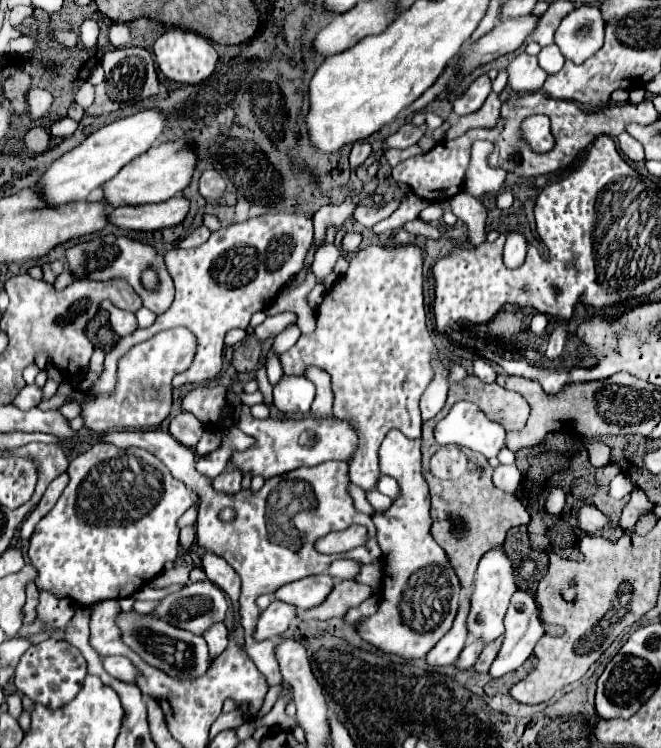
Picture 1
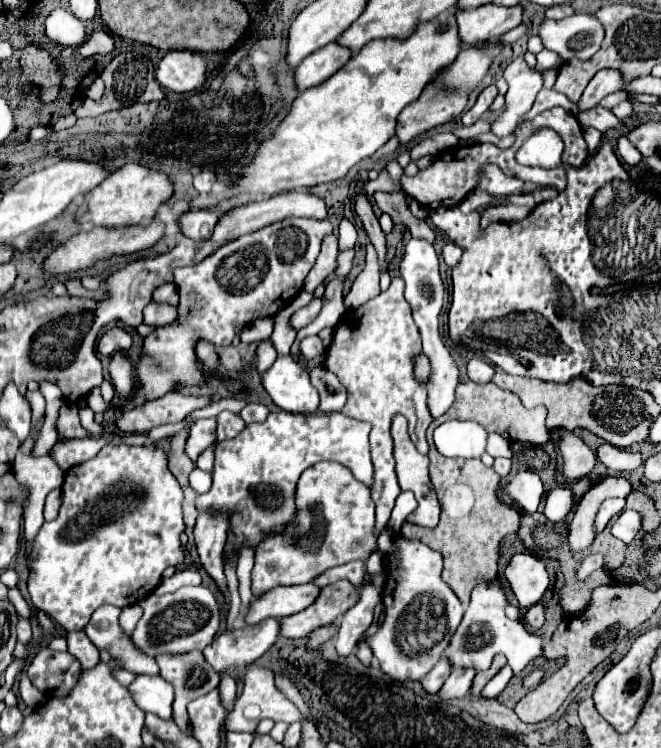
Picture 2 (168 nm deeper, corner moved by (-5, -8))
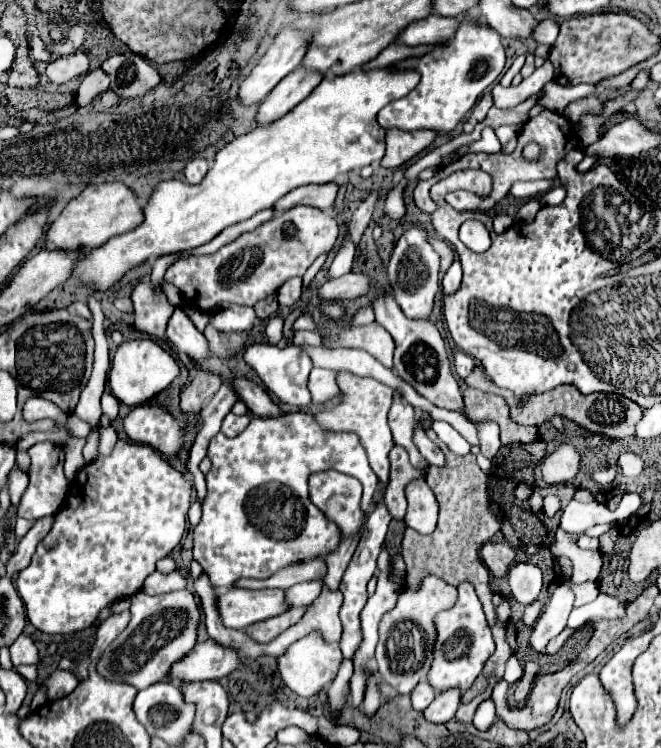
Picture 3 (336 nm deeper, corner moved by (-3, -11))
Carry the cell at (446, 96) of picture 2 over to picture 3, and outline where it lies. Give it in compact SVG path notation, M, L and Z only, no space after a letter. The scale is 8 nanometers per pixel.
M389 128L387 130L387 154L383 156L381 166L385 168L403 166L407 160L417 156L421 150L425 150L435 138L437 138L437 132L429 132L429 130L401 132L399 128Z

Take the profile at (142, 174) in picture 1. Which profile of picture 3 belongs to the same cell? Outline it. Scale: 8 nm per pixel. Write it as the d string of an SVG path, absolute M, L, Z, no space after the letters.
M119 180L103 182L103 184L89 184L77 198L73 198L65 210L57 216L47 232L47 242L55 248L99 248L109 238L125 234L137 224L141 224L143 214L141 206L137 204L137 194L129 186Z

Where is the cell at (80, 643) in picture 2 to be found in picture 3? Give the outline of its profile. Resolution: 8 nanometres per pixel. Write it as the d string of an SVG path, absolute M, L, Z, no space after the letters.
M55 670L43 684L45 684L45 696L49 700L57 700L63 698L67 694L71 694L71 690L77 686L77 676L73 676L73 672L65 672L65 670Z

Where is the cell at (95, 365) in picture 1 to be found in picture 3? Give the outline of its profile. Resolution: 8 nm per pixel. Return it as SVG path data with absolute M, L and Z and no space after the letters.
M103 394L101 396L101 406L103 406L103 412L113 420L117 416L117 408L119 408L119 400L113 396L113 394Z

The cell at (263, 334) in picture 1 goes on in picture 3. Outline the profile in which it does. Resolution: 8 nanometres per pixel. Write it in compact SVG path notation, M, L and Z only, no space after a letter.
M345 274L337 280L329 280L325 282L319 290L317 290L317 300L321 302L341 302L341 300L353 300L357 296L361 296L363 292L367 292L369 288L369 278L365 274Z

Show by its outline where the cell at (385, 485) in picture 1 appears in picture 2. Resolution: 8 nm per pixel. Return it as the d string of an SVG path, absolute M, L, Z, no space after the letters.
M405 491L405 493L401 493L401 495L397 497L397 501L395 501L395 509L393 509L391 519L389 519L389 525L387 525L387 531L389 531L391 537L397 537L397 535L399 535L401 525L405 523L407 515L409 515L415 507L417 507L417 501L415 501L415 497L413 497L411 493Z

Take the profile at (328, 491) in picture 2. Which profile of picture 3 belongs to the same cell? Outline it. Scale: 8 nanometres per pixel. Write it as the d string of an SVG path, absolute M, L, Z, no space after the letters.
M337 470L315 472L309 476L309 488L313 504L341 528L341 538L361 532L365 514L359 506L361 482L357 478Z

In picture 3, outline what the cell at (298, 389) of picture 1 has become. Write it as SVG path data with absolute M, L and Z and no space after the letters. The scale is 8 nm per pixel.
M253 344L253 346L247 346L243 358L259 374L265 388L275 398L279 398L279 402L295 406L295 408L307 408L311 404L307 380L309 380L309 372L313 370L313 360L309 358L309 354L305 350L301 350L299 346L287 346L281 350L277 346L269 346L269 344Z

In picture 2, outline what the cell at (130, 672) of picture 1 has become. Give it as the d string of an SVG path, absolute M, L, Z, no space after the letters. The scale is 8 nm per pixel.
M137 675L129 689L139 709L153 713L159 719L173 719L173 685L161 675Z

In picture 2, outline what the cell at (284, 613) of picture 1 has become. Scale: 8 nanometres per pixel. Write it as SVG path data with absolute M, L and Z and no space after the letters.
M267 619L241 629L225 629L203 649L203 657L217 673L241 669L257 661L275 643L277 635L277 619Z

